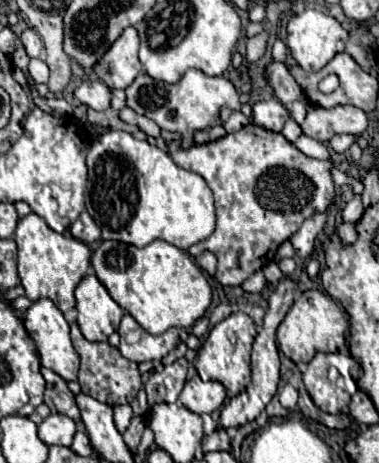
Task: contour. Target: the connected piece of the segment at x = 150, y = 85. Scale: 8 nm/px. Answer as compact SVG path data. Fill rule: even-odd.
M188 70L178 84L166 84L152 80L148 74L140 74L128 88L126 88L126 106L132 108L136 114L154 120L162 130L180 132L182 134L182 149L193 145L193 134L196 130L206 130L214 126L218 120L218 112L222 106L230 110L240 110L242 104L238 100L238 92L234 86L222 76L206 76L200 70Z

